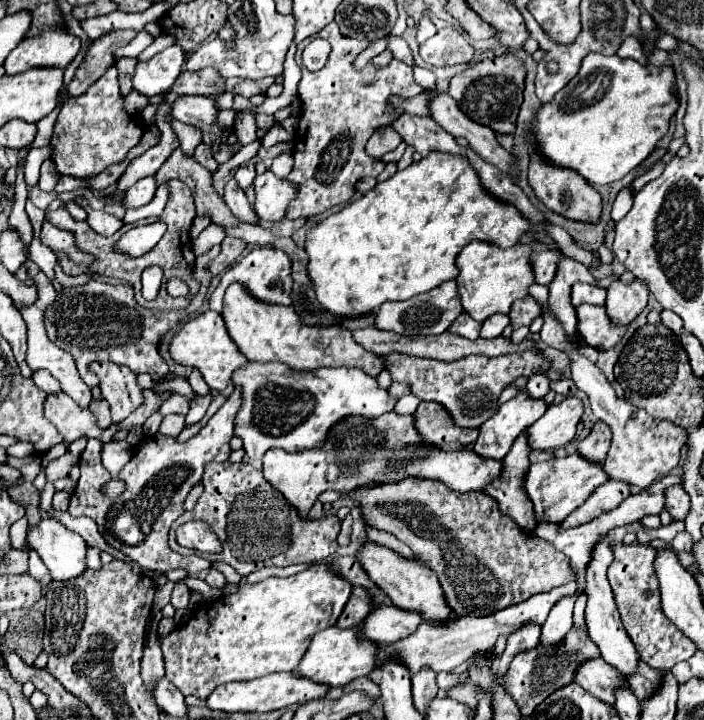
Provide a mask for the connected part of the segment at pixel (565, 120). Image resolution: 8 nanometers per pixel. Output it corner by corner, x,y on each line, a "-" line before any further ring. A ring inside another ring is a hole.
591,52
589,56
585,56
585,60
581,62
581,70
577,72
577,76
565,86
561,92
557,92
557,96
549,102
549,104
543,104
537,114
535,114
535,120
529,128
529,138
535,138
535,142
539,144
539,150
547,156
547,160
551,160
553,164
557,166
565,166
565,168
573,168
577,170
585,180
589,180
589,184
593,186
605,186
605,184
611,184
615,180
621,180
623,176
627,176
631,170
635,170
643,160
647,160
647,156
655,150
659,138
663,138
669,130
669,122
671,118
675,116
675,110
679,108
679,96
673,92
677,86
677,74
675,74
675,68
671,66
643,66
639,64
637,60
629,60
629,58
619,58
619,56
601,56
601,54
595,54

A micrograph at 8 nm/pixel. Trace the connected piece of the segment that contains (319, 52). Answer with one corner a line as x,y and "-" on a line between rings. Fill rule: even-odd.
315,38
303,50
303,66
307,70
321,70
327,62
331,46
327,40

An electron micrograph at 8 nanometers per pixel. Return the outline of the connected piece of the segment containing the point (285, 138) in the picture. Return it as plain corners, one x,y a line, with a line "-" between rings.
279,122
263,136
263,140
261,140
261,144
265,146
265,148
271,148
273,144
277,144
277,142
291,142
294,140
293,134
289,134

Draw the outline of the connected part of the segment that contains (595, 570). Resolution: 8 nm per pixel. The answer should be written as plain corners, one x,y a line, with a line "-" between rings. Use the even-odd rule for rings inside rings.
605,534
597,542
597,546
593,548
591,560
589,560
587,570
585,570
585,582
587,582
587,588
585,588
585,594
587,594
585,618
587,618
589,636
599,646
603,660
607,664
619,668
625,676
629,676
629,672
633,672
633,668
637,666
639,658
637,658
637,650
633,648
633,642
629,640
629,636
627,636
627,632
621,624
621,618
619,618
619,612
617,612
617,606
615,606
615,598
613,598
613,590
611,590
611,584
607,580
607,568
609,568
611,562
613,562
613,544
611,544
611,536

